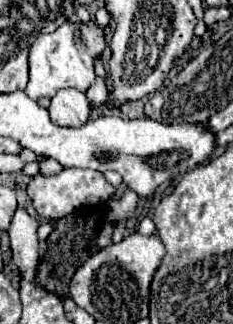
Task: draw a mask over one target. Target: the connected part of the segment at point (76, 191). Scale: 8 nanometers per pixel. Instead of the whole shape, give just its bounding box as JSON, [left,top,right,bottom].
[27,169,115,223]

